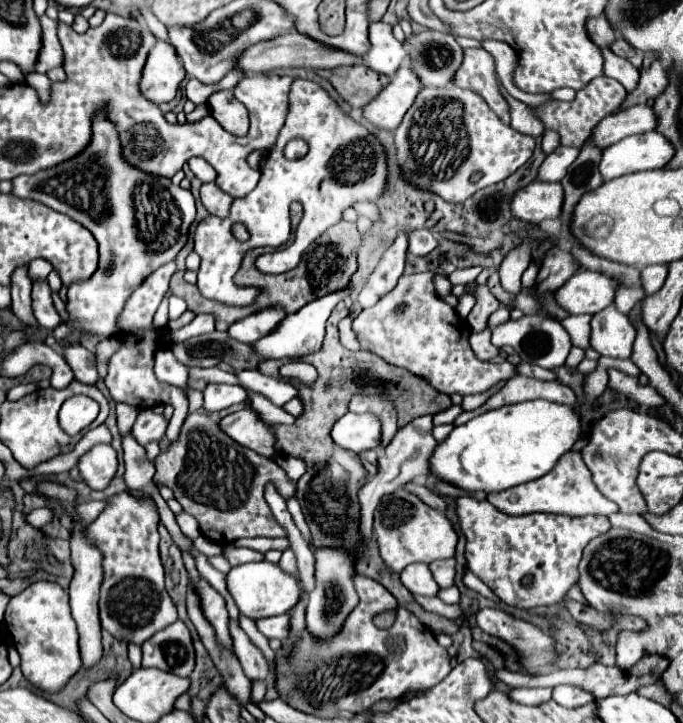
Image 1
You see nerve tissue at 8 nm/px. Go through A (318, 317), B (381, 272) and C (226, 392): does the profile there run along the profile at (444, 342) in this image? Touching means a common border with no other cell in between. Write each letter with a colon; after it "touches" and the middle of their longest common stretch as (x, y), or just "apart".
A: apart
B: touches (383, 294)
C: apart

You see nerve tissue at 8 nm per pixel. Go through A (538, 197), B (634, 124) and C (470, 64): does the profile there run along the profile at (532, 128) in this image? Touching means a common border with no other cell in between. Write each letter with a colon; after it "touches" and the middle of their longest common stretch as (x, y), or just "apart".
A: apart
B: apart
C: touches (507, 103)

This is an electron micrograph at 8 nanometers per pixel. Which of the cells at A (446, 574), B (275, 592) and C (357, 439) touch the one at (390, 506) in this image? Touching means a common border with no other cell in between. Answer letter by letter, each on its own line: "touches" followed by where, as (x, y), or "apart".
A: touches (440, 559)
B: apart
C: apart

